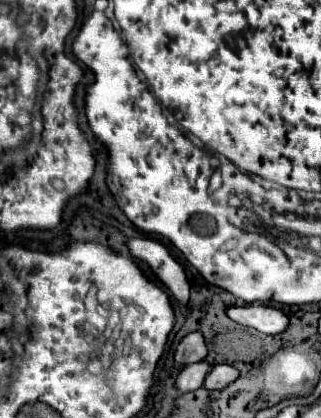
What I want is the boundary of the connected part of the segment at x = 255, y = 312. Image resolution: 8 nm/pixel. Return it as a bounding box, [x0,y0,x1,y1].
[228,303,288,335]

